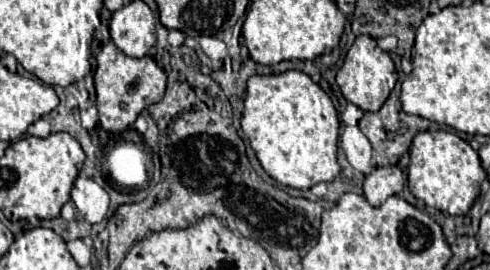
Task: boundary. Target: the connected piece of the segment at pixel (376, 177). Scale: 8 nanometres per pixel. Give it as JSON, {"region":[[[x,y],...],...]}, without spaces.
{"region":[[[387,165],[387,167],[377,167],[373,169],[365,181],[363,181],[363,191],[367,201],[373,207],[379,207],[381,203],[385,203],[387,197],[397,195],[403,189],[403,173],[397,165]]]}

